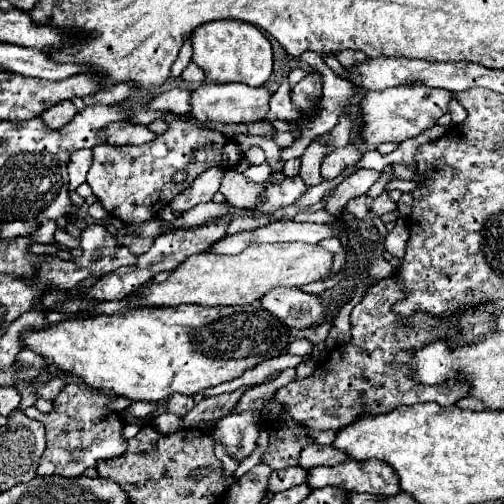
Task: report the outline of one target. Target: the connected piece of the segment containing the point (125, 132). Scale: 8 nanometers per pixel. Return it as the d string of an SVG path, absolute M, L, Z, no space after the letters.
M114 122L104 128L106 144L108 146L134 146L134 144L144 144L152 140L156 134L152 134L146 126L140 124L130 124L130 122Z

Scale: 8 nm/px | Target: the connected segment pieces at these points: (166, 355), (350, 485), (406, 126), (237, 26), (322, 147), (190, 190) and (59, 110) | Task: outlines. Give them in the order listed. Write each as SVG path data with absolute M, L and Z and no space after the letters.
M258 304L250 306L160 306L160 308L136 308L126 314L76 314L68 320L52 324L50 328L28 328L20 334L22 346L40 354L46 364L62 374L78 376L88 388L114 392L116 396L158 402L168 400L172 394L196 394L210 386L238 378L244 370L254 368L266 358L284 354L290 342L288 328L284 328L270 312Z
M346 460L336 466L312 468L308 470L306 484L312 490L334 486L344 488L346 492L368 492L384 496L400 492L396 476L392 476L392 468L388 468L388 464L376 464L376 460L370 460L368 464L360 464L358 460Z
M422 82L402 84L394 88L386 88L380 92L368 92L360 102L364 112L364 140L368 144L382 144L382 142L404 142L408 138L418 136L420 132L432 128L436 120L448 112L448 104L452 100L452 92L444 88L430 88Z
M216 20L198 26L192 36L192 62L204 70L206 80L214 84L242 82L248 86L264 86L272 76L272 46L266 36L252 24L240 20Z
M314 140L310 142L310 146L306 148L306 152L302 154L302 166L300 166L300 178L304 181L306 186L314 186L314 184L320 184L322 182L322 176L320 176L320 164L324 160L324 156L328 154L330 146L320 142L320 140Z
M212 167L202 172L184 192L180 192L168 206L174 212L186 212L196 204L209 202L219 191L221 180L224 176L222 168Z
M58 102L52 108L44 110L40 114L40 118L42 118L46 128L56 130L56 128L64 128L74 118L74 114L76 114L76 108L72 102Z

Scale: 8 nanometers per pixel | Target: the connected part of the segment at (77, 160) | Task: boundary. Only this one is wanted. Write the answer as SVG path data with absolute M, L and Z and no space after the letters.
M76 150L68 162L68 176L70 176L70 190L76 190L80 184L86 182L88 168L92 164L92 150Z

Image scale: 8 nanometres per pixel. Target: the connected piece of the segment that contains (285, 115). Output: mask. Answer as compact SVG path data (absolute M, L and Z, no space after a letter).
M288 78L282 80L280 88L270 100L270 112L268 112L268 122L274 120L296 120L296 110L290 104L290 82Z

